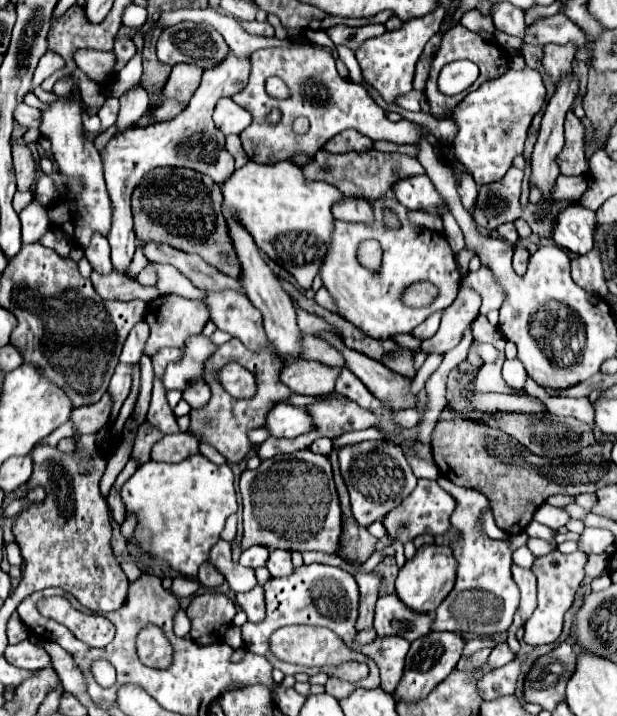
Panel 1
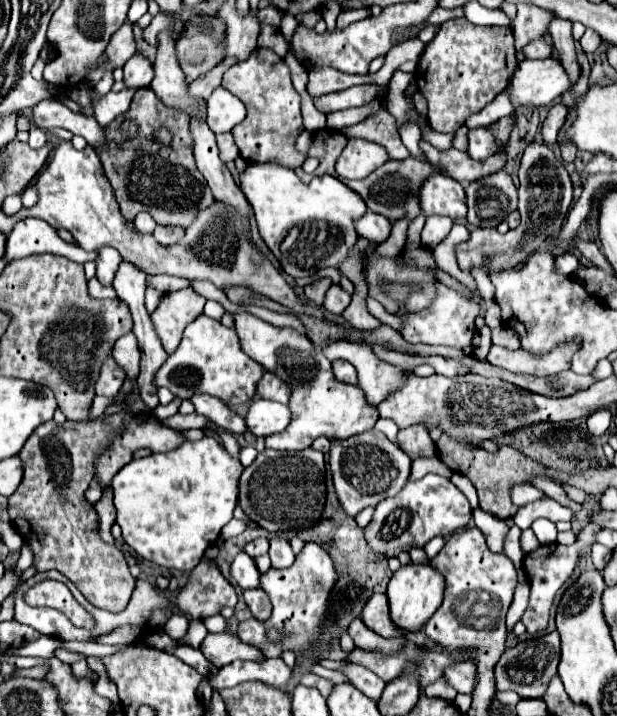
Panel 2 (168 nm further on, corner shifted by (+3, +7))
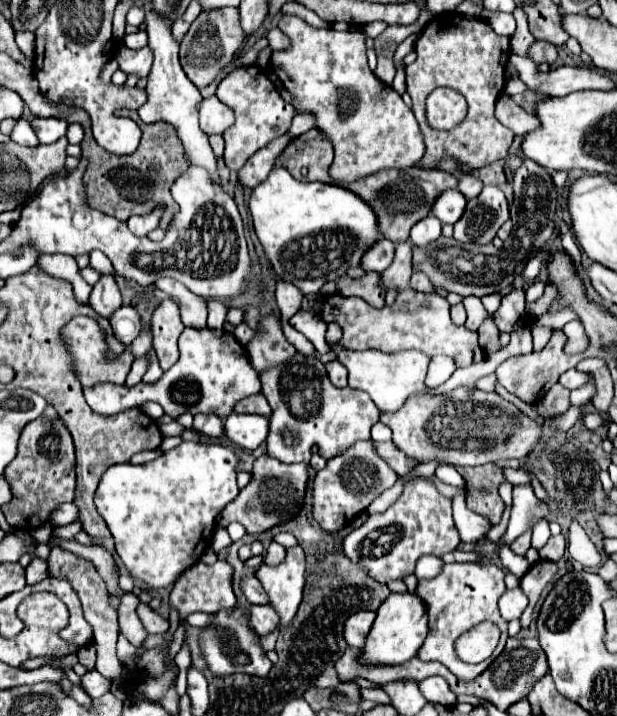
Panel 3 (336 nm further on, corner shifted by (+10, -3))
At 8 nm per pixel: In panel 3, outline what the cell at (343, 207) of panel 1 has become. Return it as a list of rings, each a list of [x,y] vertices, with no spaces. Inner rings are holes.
[[[380,238],[380,242],[376,240],[376,244],[366,250],[366,254],[362,256],[360,266],[366,272],[382,272],[390,266],[392,258],[394,258],[394,244],[386,238]]]

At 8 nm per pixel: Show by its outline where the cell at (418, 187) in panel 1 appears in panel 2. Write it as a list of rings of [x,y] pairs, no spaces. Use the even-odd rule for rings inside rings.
[[[433,174],[421,186],[419,198],[425,216],[439,214],[457,220],[457,218],[465,218],[467,214],[465,190],[457,180],[449,178],[447,174]]]

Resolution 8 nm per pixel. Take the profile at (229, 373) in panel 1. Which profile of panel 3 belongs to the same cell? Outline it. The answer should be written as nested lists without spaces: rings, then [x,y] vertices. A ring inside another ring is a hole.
[[[186,328],[178,340],[180,358],[178,362],[162,374],[158,382],[140,382],[132,388],[114,386],[110,382],[84,388],[84,398],[88,406],[100,416],[112,416],[130,408],[138,408],[144,402],[158,402],[170,418],[184,412],[194,414],[216,414],[228,418],[234,412],[234,404],[250,394],[260,392],[260,378],[248,362],[246,348],[226,330],[210,328]]]

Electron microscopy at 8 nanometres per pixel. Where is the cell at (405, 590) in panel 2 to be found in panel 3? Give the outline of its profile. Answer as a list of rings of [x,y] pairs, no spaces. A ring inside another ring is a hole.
[[[414,592],[390,594],[382,606],[378,608],[376,622],[366,638],[366,646],[362,648],[364,664],[400,664],[416,656],[428,634],[428,614],[424,610],[424,602]]]

